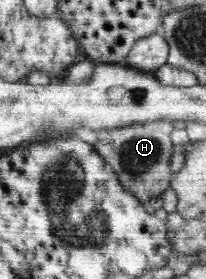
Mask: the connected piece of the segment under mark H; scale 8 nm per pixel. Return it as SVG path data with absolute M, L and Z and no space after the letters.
M159 120L147 123L133 123L117 129L101 129L96 131L95 151L113 168L118 175L119 183L141 202L159 197L170 187L173 173L170 168L171 154L174 145L171 142L173 122Z

